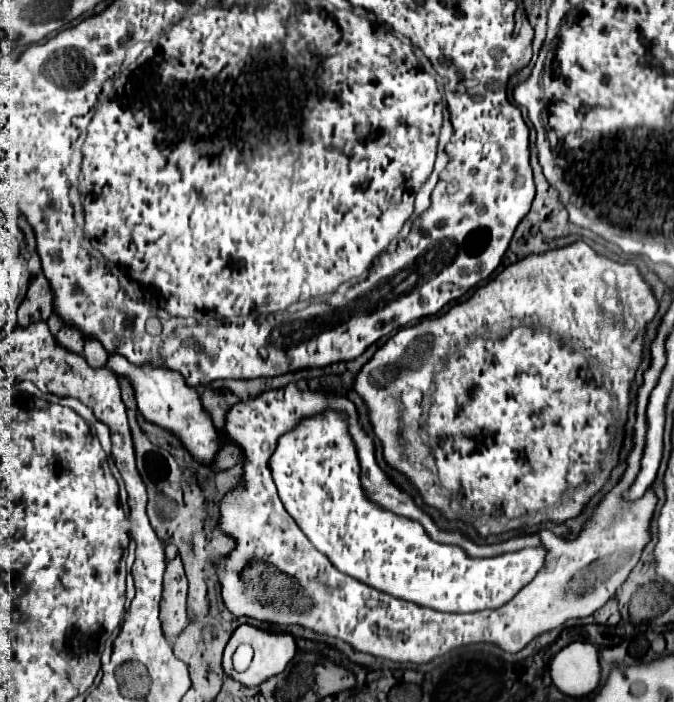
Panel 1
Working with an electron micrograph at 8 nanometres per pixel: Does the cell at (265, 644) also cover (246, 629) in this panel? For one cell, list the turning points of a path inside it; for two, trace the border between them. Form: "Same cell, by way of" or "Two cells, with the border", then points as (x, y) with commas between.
Same cell, by way of (256, 638)

